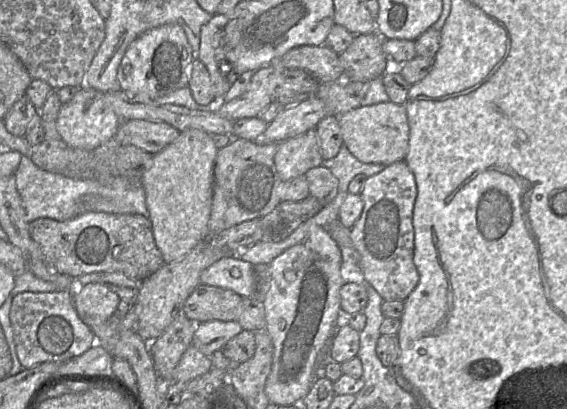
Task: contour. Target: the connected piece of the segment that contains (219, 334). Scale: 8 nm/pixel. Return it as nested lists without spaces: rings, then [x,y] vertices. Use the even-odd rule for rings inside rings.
[[[212,320],[195,324],[192,346],[208,357],[243,330],[238,321]]]

